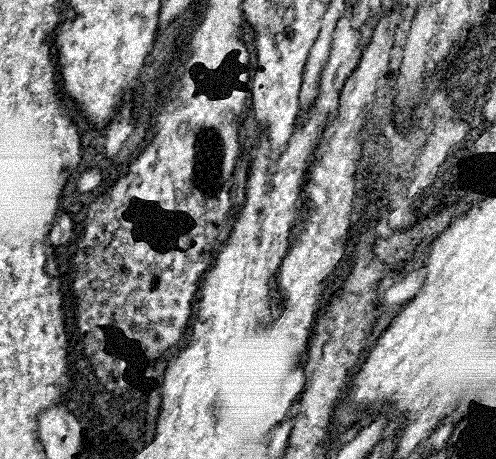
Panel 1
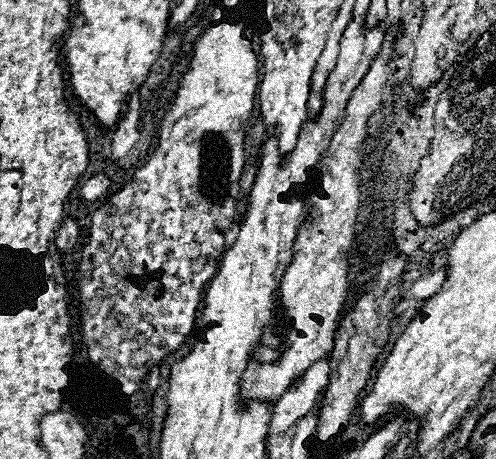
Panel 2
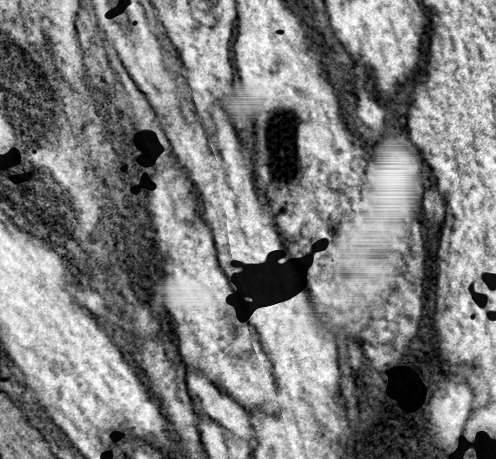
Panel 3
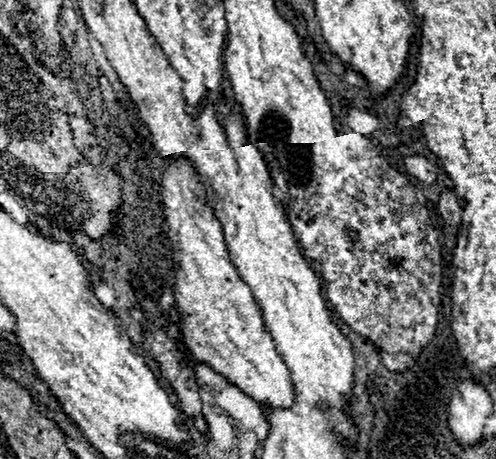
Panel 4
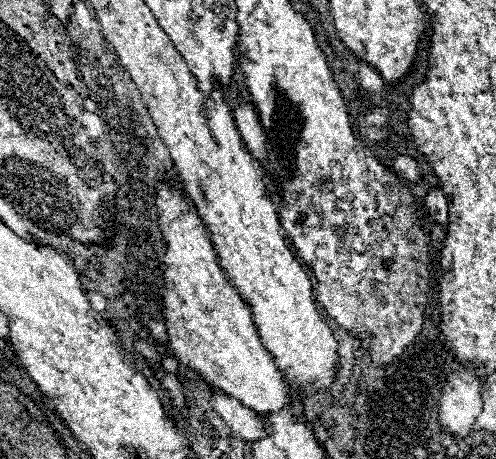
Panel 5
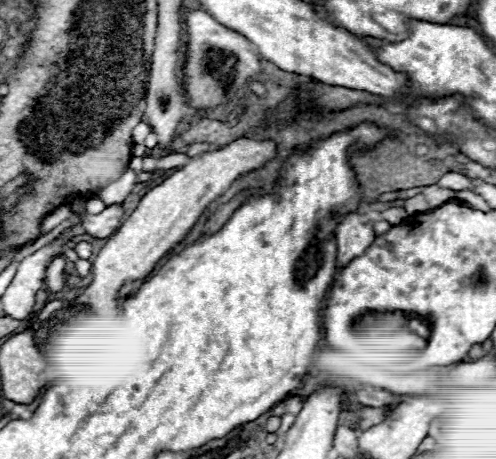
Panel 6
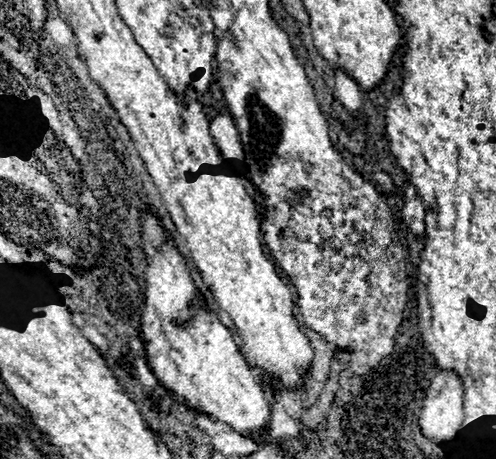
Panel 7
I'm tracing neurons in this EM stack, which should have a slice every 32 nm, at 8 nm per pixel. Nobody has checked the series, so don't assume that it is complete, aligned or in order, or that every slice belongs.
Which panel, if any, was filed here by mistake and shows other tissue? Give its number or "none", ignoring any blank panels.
6

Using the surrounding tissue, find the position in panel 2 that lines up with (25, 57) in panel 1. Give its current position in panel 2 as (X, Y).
(32, 64)

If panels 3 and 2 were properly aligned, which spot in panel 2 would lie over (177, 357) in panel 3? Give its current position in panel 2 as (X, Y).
(336, 352)

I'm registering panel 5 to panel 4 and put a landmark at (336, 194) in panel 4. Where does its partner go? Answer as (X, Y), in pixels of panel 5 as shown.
(323, 195)

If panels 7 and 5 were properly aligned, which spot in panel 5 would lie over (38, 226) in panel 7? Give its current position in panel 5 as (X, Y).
(60, 210)

